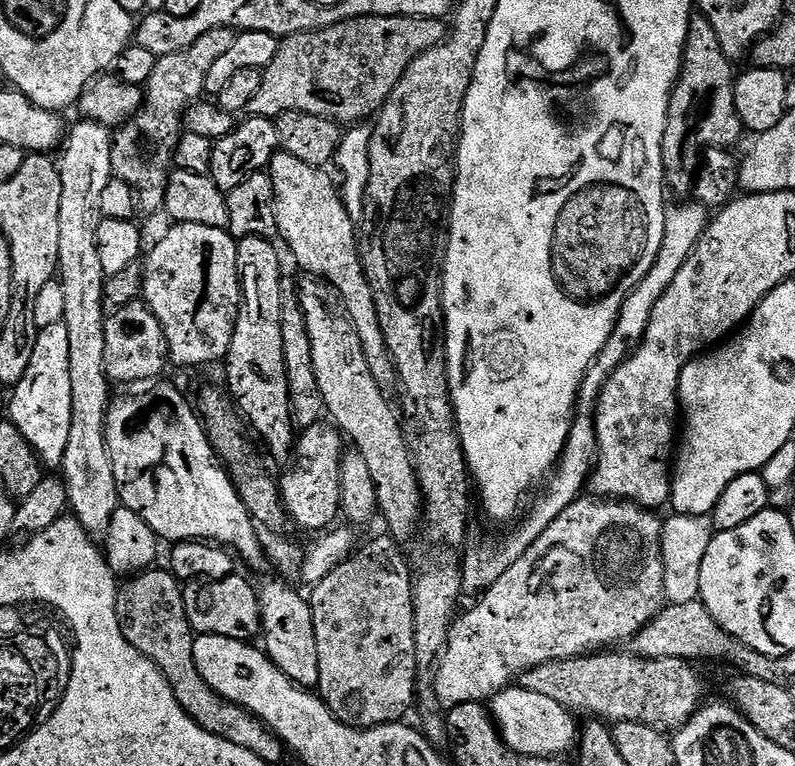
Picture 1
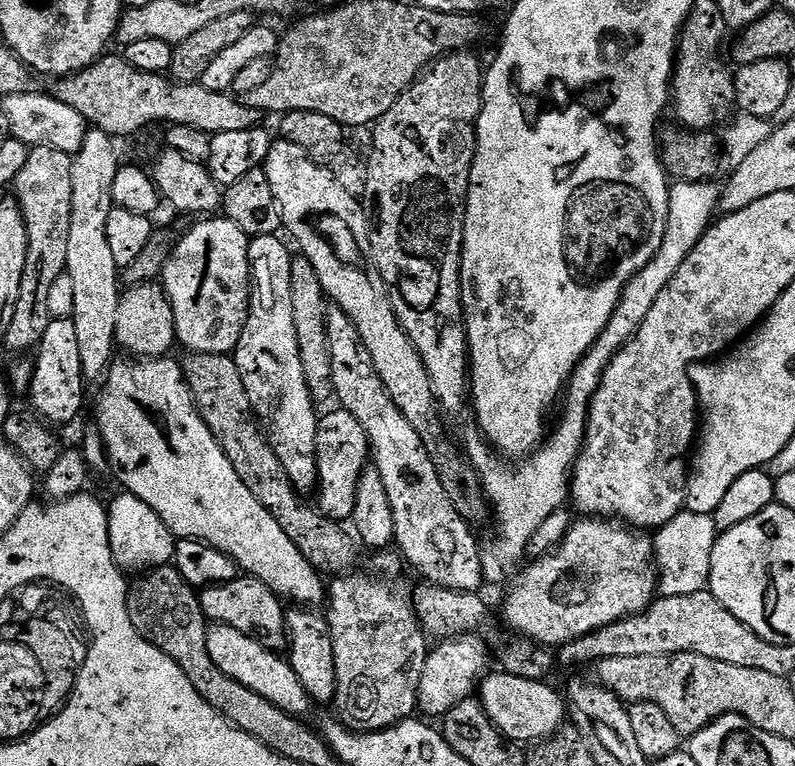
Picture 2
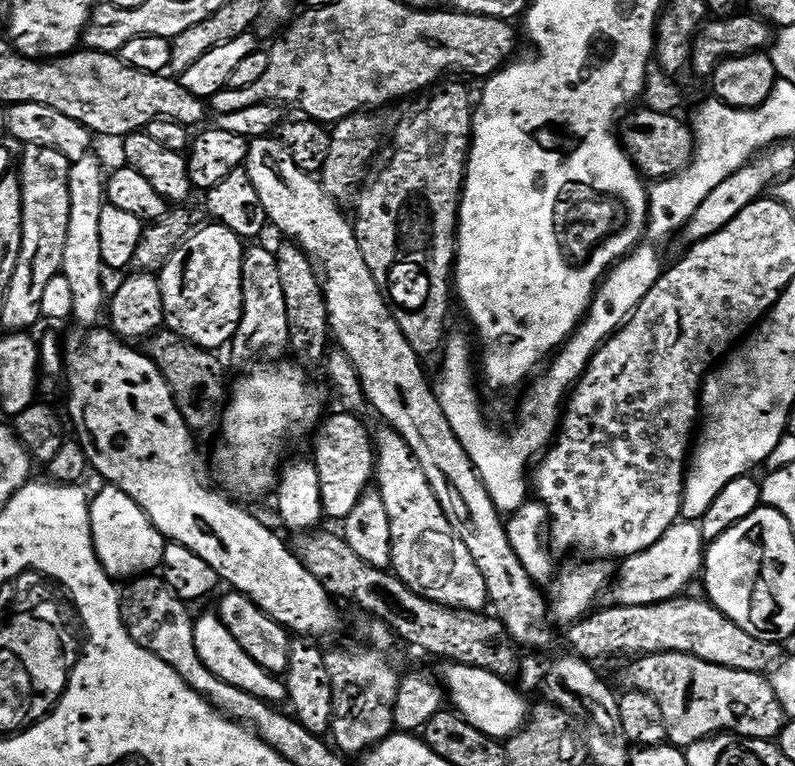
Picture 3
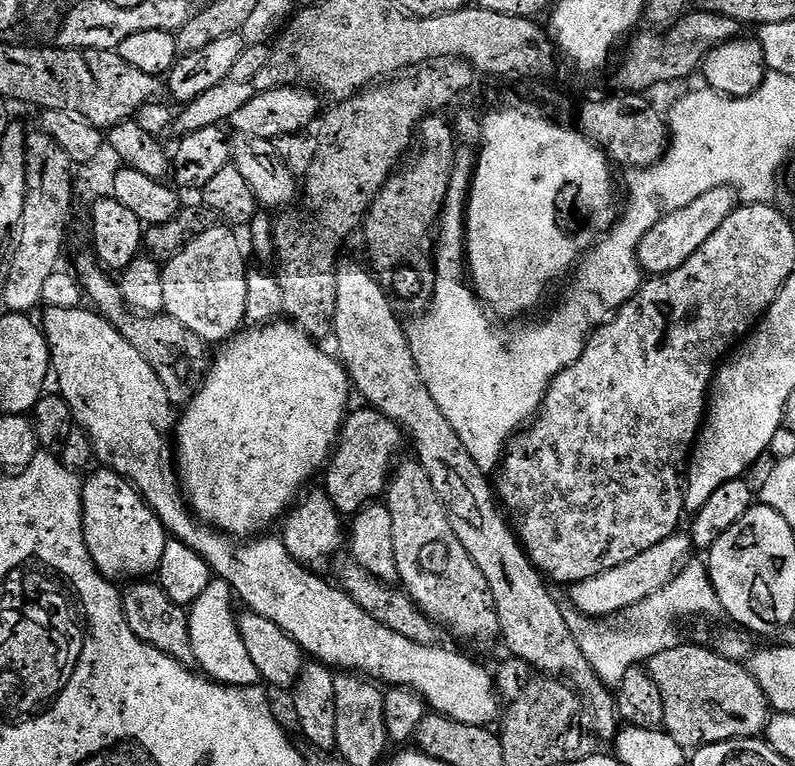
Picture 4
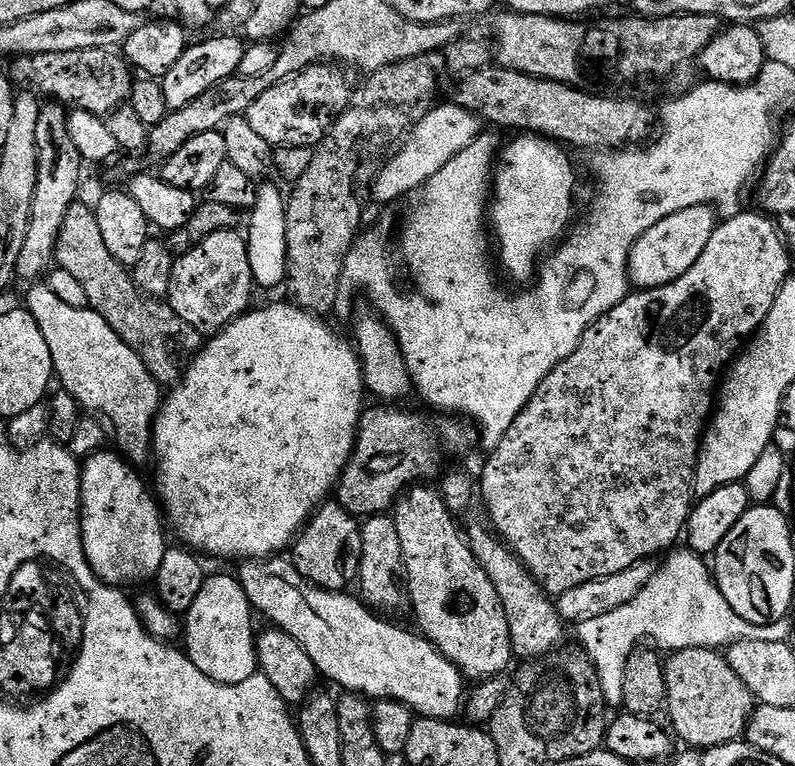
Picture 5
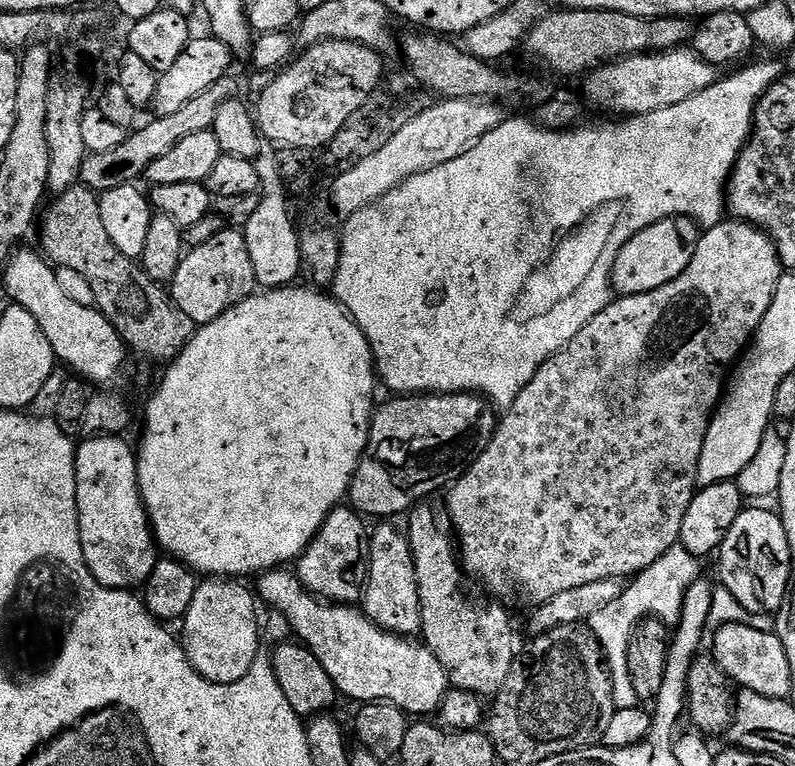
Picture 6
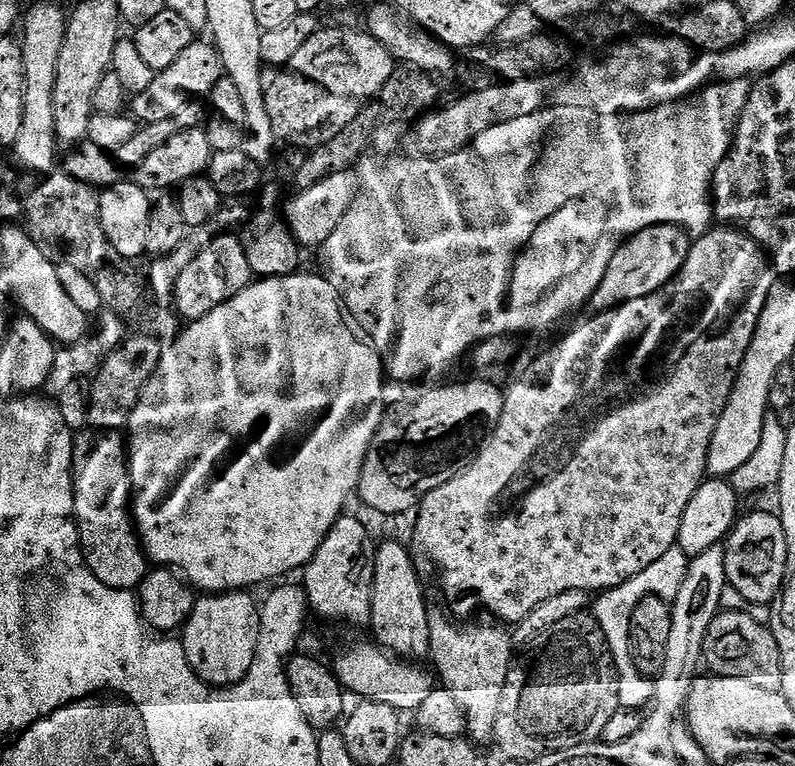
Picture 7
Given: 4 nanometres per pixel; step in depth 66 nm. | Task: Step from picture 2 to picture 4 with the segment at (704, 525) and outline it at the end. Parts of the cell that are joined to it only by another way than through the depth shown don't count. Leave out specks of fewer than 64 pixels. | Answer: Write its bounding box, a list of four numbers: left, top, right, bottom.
[571,534,694,618]

